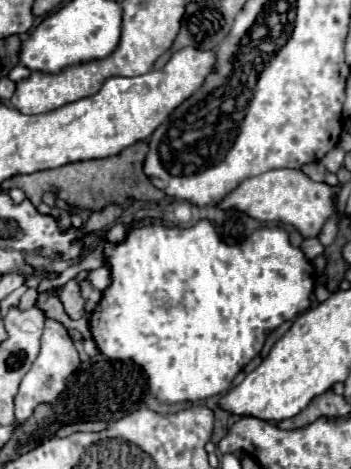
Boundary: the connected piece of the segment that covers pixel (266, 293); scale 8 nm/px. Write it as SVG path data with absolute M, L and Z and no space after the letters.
M199 221L195 227L163 227L163 225L147 225L147 227L133 227L123 243L111 245L105 243L105 257L107 265L113 269L113 285L105 289L103 299L95 307L91 315L91 333L101 349L101 353L109 359L131 359L137 365L141 365L149 377L149 389L151 393L163 401L163 403L183 403L183 401L201 401L213 395L219 395L231 387L233 377L255 357L259 355L267 333L277 329L281 323L297 317L301 311L311 307L311 293L315 287L315 269L311 261L303 255L299 247L293 247L289 243L289 235L282 227L261 227L257 229L247 241L241 242L241 245L227 245L209 221Z

